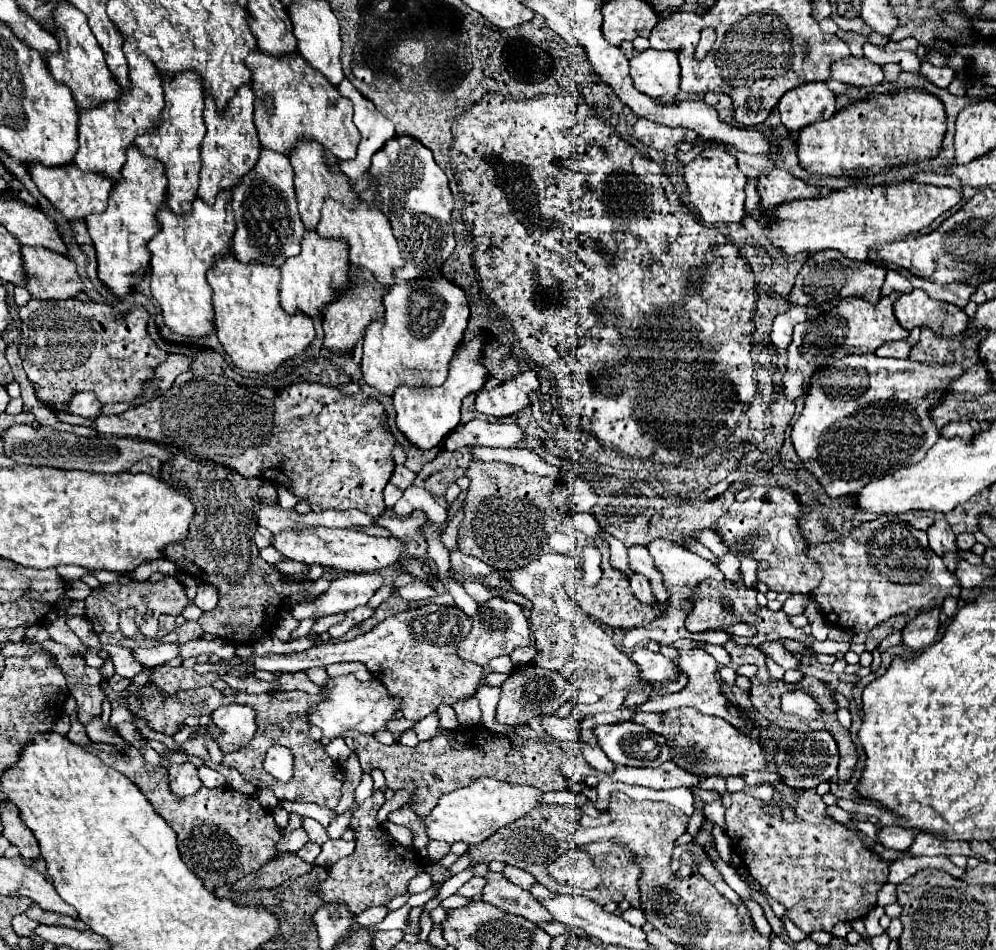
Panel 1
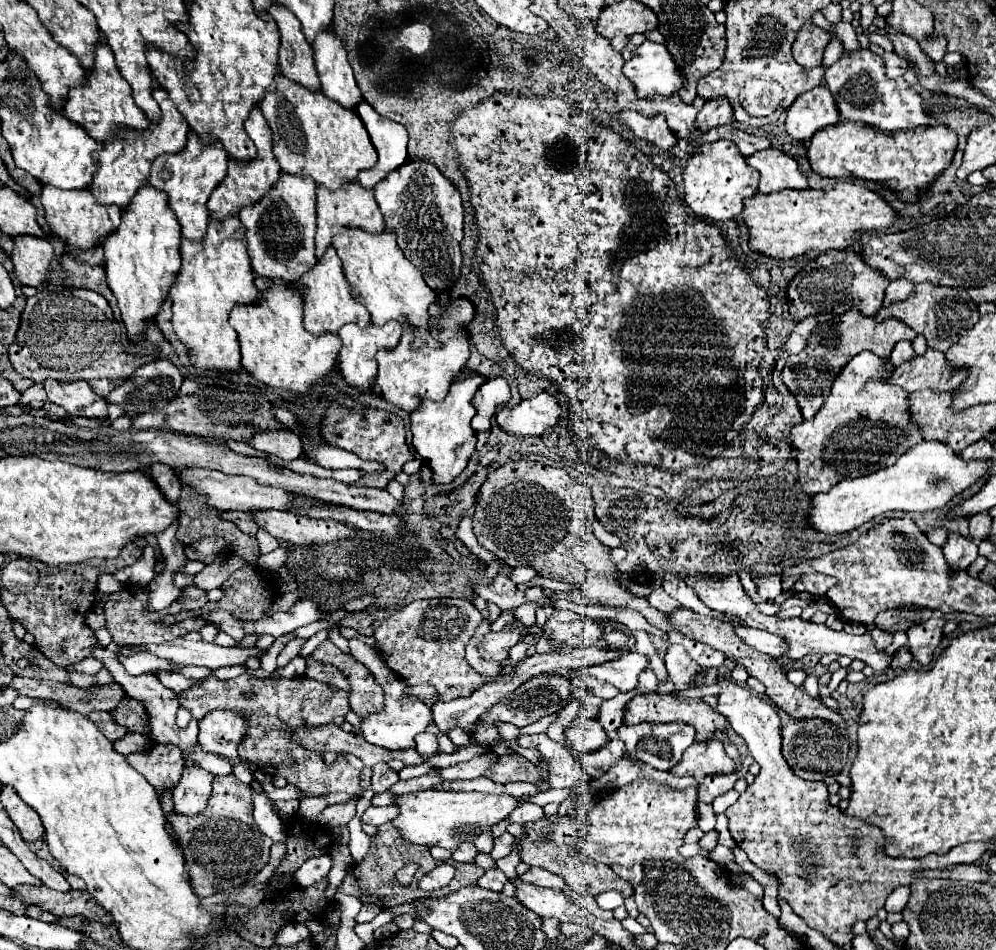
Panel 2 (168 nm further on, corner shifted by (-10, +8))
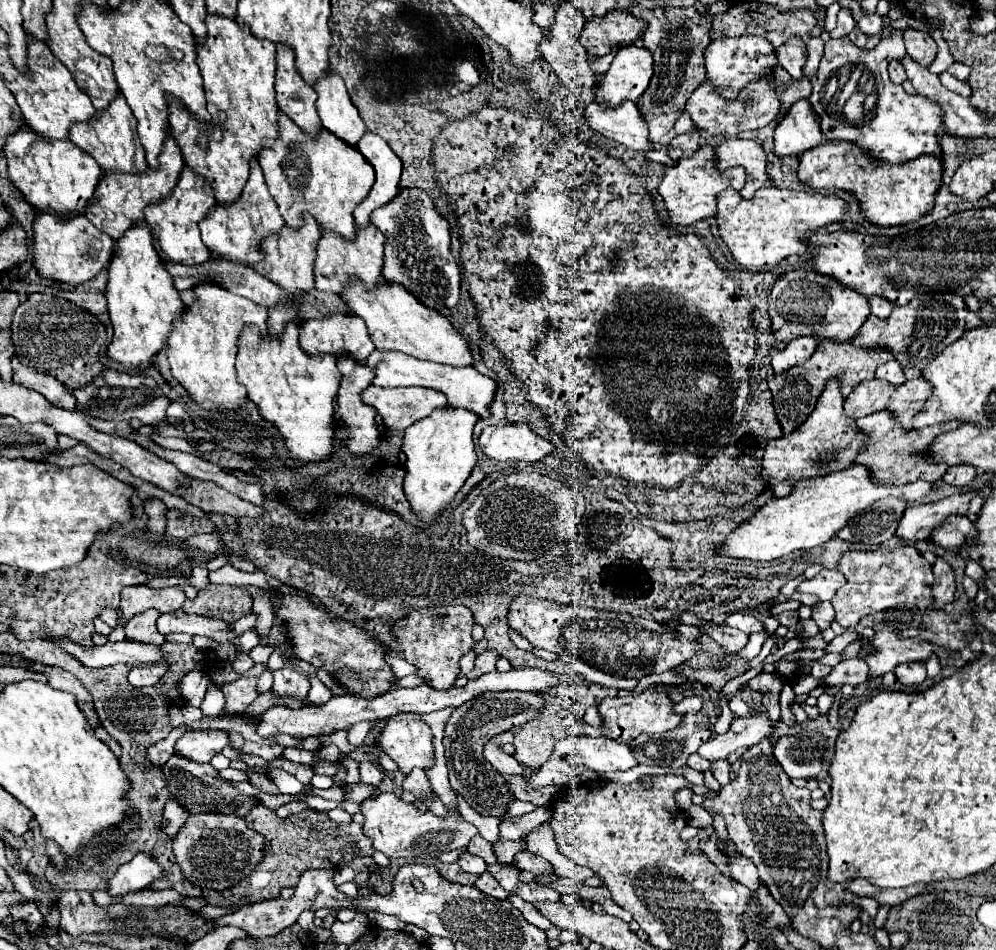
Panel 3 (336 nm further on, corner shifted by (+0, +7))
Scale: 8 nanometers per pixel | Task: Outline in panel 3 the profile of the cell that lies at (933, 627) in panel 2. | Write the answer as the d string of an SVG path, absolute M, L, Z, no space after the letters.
M909 662L909 664L899 664L895 668L895 676L899 682L903 682L905 686L919 686L925 678L927 678L927 672L925 672L925 664L923 662Z

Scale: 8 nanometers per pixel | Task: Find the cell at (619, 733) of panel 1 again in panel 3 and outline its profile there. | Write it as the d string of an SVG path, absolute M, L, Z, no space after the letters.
M703 710L699 714L685 714L685 724L677 730L663 732L661 736L639 734L629 740L629 748L639 764L663 766L663 768L681 768L687 764L689 754L693 754L705 740L711 738L707 728L707 716Z

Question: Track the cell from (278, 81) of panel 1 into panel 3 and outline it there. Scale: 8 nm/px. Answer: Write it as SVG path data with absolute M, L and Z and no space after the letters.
M279 112L279 136L267 140L267 146L269 148L259 152L259 164L285 222L293 228L301 226L301 212L307 210L321 226L333 228L345 238L353 238L353 208L367 196L375 180L373 166L365 156L325 128L313 138L289 120L285 112Z

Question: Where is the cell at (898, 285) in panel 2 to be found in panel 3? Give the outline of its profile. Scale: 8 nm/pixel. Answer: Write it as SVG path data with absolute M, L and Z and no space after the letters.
M869 296L869 304L871 304L871 314L877 314L879 318L887 318L893 308L893 304L883 296Z

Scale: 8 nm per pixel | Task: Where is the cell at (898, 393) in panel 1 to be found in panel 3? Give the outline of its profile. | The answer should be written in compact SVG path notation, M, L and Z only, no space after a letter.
M829 378L809 418L791 434L767 442L763 454L763 476L769 486L773 486L775 496L789 496L799 480L827 476L833 472L841 472L843 468L855 466L857 452L863 452L865 444L869 442L869 436L865 436L865 432L853 426L855 418L849 418L845 414L843 404L845 396L841 394L841 380Z

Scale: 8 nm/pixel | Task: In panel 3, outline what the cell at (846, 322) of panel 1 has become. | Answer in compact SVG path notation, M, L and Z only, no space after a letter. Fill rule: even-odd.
M827 338L819 340L817 350L813 352L813 356L807 362L797 364L795 368L789 368L783 374L775 374L769 380L769 388L775 394L773 406L775 406L777 420L783 428L783 432L789 434L807 420L807 416L815 408L815 402L817 402L819 392L823 390L827 378L831 378L831 376L841 378L843 394L847 396L859 382L873 380L879 364L883 364L885 360L893 360L893 358L895 358L895 352L889 352L887 348L855 348L851 342L837 342L837 340L827 340ZM821 344L825 348L821 348Z

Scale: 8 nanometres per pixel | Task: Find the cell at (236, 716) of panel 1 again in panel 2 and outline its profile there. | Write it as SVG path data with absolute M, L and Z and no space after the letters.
M211 711L199 721L199 747L233 761L239 759L237 747L245 733L245 719L233 711Z

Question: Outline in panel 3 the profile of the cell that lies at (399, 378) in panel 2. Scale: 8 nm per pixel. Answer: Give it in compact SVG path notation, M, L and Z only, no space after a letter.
M371 384L363 390L361 398L379 412L387 428L395 430L405 430L413 422L447 404L441 392L425 386L379 388Z

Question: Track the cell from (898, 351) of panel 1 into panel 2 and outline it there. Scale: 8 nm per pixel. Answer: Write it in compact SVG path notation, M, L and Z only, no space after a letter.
M899 341L899 343L895 345L891 357L889 357L889 361L891 361L895 367L897 367L899 363L905 363L905 361L911 361L911 359L915 359L915 351L913 351L913 347L911 347L909 341Z

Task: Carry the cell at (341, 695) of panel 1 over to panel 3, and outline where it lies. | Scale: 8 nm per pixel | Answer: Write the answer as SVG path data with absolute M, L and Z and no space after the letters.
M399 712L387 718L379 732L377 746L399 764L407 776L415 766L427 770L435 764L431 728L415 712Z

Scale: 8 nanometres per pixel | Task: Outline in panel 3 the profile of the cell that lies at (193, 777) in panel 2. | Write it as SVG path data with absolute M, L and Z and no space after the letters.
M169 798L163 810L163 830L173 838L177 834L177 830L185 824L185 820L189 818L189 810L185 810L181 804L177 804L177 800Z

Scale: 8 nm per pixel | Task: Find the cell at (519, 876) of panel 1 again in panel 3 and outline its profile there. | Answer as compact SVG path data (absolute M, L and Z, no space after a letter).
M519 882L517 884L517 888L515 888L515 892L517 892L517 896L519 898L523 898L523 900L527 900L527 902L531 902L531 904L537 904L537 902L543 902L543 900L551 900L551 902L555 902L555 900L559 900L559 892L557 890L553 890L551 886L541 886L541 884L537 884L537 882Z

